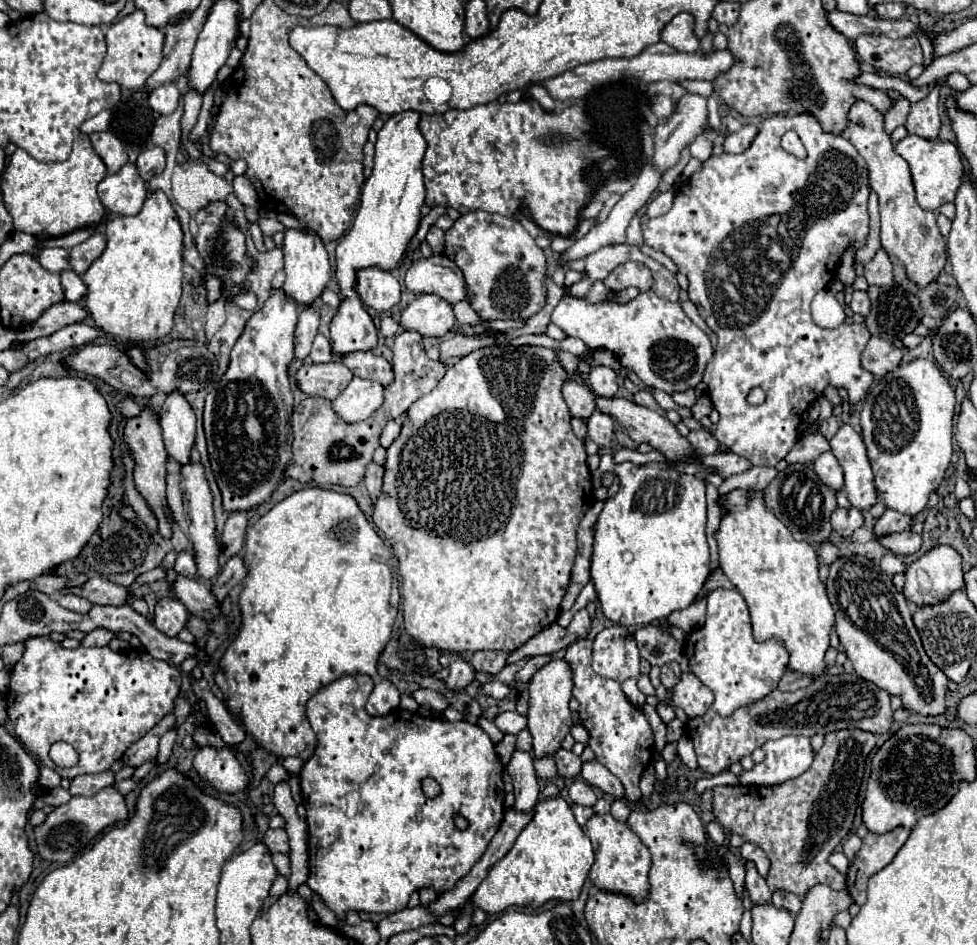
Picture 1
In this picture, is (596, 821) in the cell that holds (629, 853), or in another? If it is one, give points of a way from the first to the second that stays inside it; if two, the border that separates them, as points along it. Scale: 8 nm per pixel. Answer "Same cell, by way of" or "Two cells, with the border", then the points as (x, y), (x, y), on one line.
Same cell, by way of (620, 850)

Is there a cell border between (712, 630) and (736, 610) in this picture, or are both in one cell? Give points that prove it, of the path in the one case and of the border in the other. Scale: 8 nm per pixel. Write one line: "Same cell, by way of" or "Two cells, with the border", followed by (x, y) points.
Same cell, by way of (730, 606)

